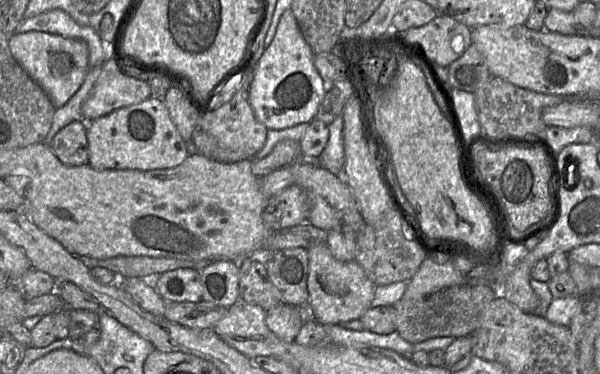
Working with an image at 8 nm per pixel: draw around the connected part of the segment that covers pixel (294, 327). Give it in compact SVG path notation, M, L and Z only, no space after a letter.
M308 303L304 307L282 304L267 312L265 323L279 339L290 343L307 319L313 319Z

